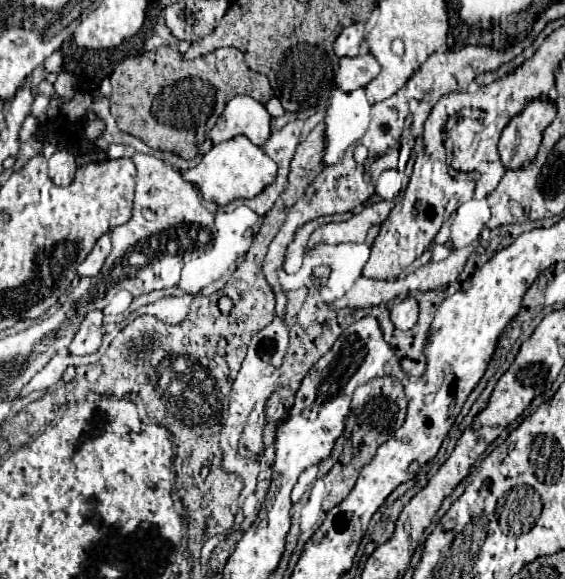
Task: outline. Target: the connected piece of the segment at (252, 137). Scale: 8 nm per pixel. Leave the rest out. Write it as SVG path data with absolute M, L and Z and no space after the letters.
M237 95L229 99L225 111L221 113L221 117L217 119L215 127L209 131L207 137L213 143L221 143L237 135L245 135L251 143L261 147L271 135L269 123L271 115L267 113L263 103L247 95Z

